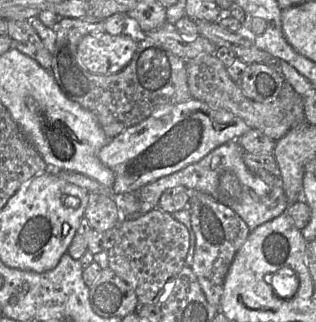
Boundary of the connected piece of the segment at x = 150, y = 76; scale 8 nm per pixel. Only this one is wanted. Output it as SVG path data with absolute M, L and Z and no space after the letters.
M95 17L59 18L51 27L56 31L52 53L52 76L62 94L92 113L108 138L139 124L162 107L193 99L187 82L186 61L149 38L139 38L129 64L120 72L93 74L78 61L77 47L83 37L105 32L105 20Z

